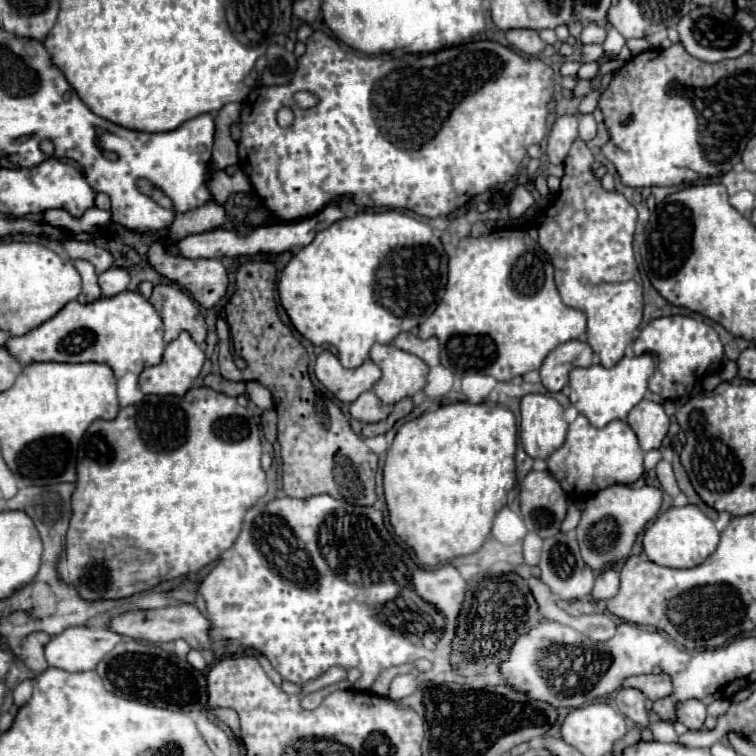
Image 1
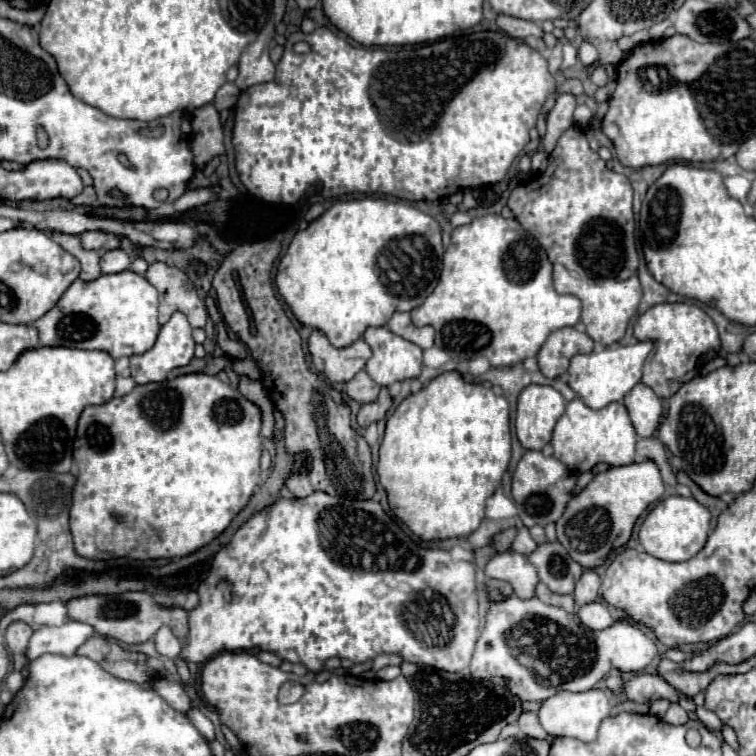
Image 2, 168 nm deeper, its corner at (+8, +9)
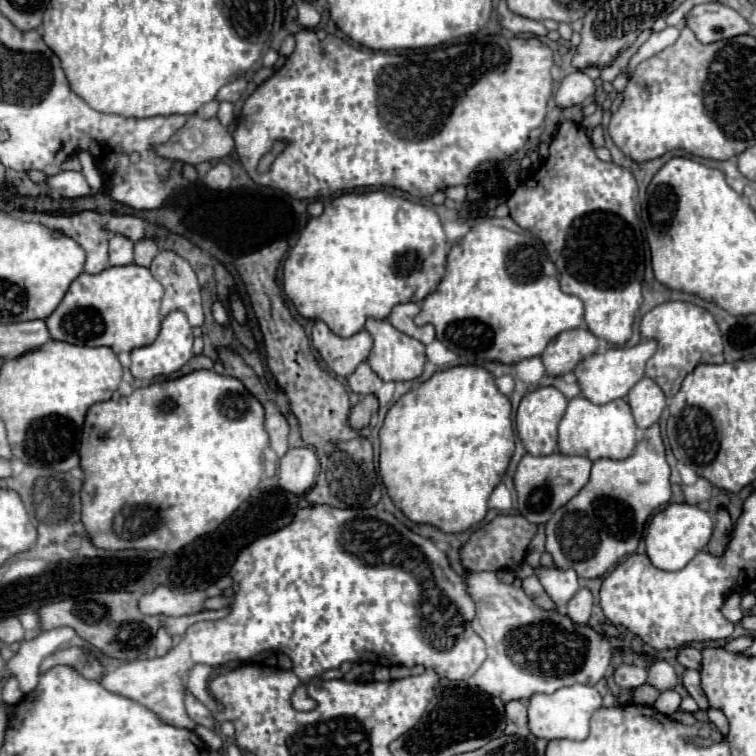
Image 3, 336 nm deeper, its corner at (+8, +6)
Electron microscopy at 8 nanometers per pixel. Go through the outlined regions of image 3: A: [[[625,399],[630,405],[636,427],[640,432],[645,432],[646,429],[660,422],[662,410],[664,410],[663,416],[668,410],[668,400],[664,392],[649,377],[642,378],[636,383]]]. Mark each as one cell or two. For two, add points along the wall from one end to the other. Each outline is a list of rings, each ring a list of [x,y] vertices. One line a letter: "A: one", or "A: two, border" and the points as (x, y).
A: one

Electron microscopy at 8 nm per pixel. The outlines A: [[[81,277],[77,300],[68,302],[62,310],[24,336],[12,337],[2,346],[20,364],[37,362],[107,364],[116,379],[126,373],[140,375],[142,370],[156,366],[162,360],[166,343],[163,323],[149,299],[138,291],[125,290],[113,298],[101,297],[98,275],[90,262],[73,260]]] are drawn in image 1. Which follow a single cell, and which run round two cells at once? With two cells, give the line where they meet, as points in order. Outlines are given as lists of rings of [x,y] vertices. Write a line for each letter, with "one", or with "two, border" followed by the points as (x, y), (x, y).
A: two, border (101, 297), (88, 304), (82, 304), (76, 300)

